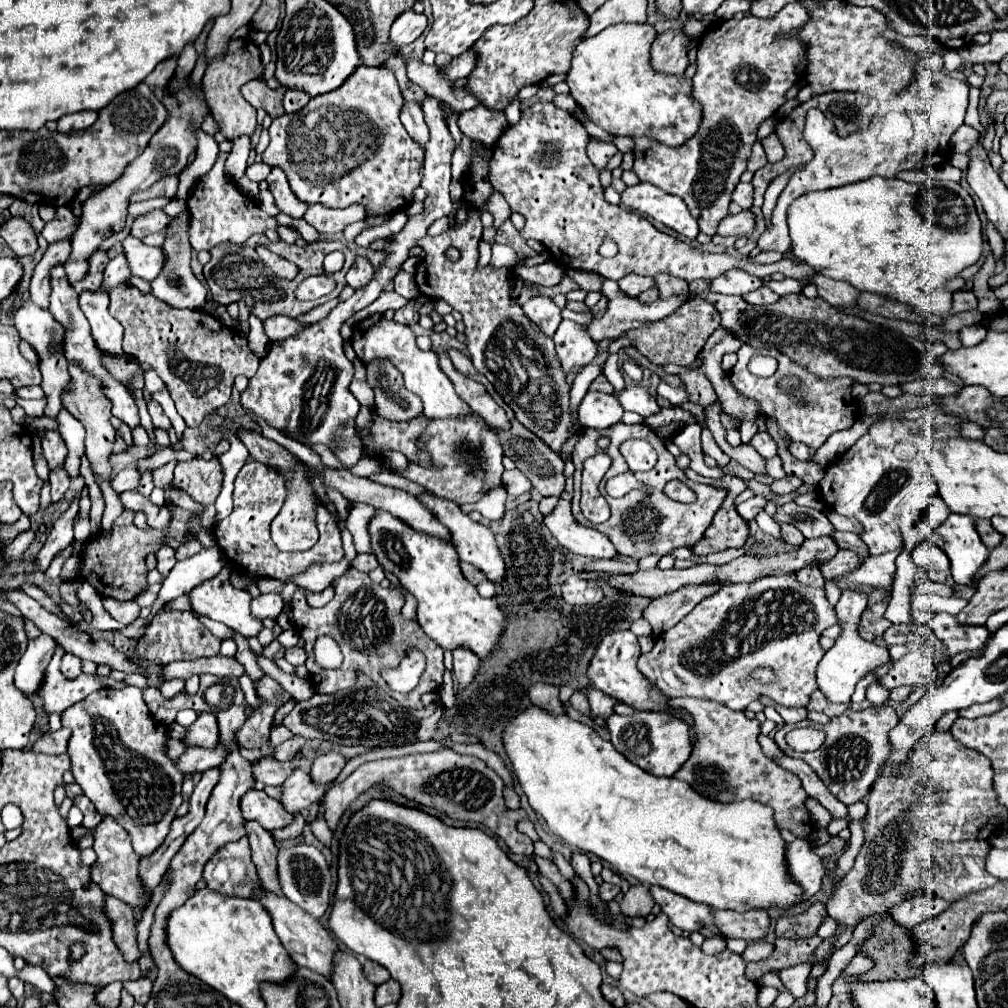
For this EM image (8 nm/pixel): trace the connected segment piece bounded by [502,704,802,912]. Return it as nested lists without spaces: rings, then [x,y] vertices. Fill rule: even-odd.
[[[534,704],[510,720],[506,732],[502,732],[502,744],[530,806],[546,820],[548,830],[572,850],[594,854],[612,864],[618,874],[632,876],[642,884],[662,886],[712,908],[730,908],[736,912],[750,908],[788,910],[798,902],[802,888],[786,872],[784,842],[770,806],[754,800],[734,804],[704,800],[682,780],[650,776],[650,772],[626,760],[612,742],[602,740],[594,728],[566,714],[554,716]]]

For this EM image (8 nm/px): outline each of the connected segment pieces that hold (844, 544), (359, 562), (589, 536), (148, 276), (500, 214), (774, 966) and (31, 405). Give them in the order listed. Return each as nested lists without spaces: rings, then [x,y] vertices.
[[[834,532],[832,538],[838,540],[838,546],[840,546],[840,548],[850,548],[850,550],[854,550],[854,552],[858,554],[858,558],[860,558],[860,564],[866,562],[866,556],[868,556],[870,552],[868,552],[866,544],[862,544],[862,540],[860,540],[854,532]]]
[[[358,554],[354,560],[352,560],[352,568],[358,568],[362,572],[370,572],[376,568],[376,558],[374,554]]]
[[[560,498],[554,510],[544,518],[546,528],[552,532],[552,536],[564,546],[566,550],[588,556],[588,558],[614,558],[618,556],[612,542],[602,534],[588,526],[582,526],[574,520],[570,512],[570,502]]]
[[[128,236],[122,242],[122,252],[126,252],[126,260],[130,264],[130,272],[134,276],[140,276],[148,282],[152,282],[162,266],[164,266],[164,254],[160,248],[154,246],[146,246],[142,240]]]
[[[494,190],[492,194],[490,194],[490,200],[486,200],[486,210],[494,216],[494,226],[498,228],[506,218],[510,218],[510,206],[508,206],[508,202],[504,200],[504,196],[498,192],[498,190]]]
[[[820,936],[810,938],[776,938],[774,954],[766,960],[750,962],[746,968],[746,976],[754,982],[760,980],[760,976],[768,970],[784,970],[802,962],[808,962],[818,944],[822,942]]]
[[[44,396],[44,398],[38,399],[35,402],[33,400],[16,398],[16,403],[24,409],[27,417],[41,417],[44,414],[47,398]]]

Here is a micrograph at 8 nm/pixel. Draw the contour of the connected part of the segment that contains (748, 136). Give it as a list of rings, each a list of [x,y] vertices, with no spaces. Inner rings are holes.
[[[800,2],[786,4],[770,20],[756,16],[718,20],[698,42],[698,68],[692,78],[692,94],[702,106],[702,120],[694,138],[686,140],[682,148],[666,148],[658,144],[658,140],[636,138],[632,170],[642,182],[680,196],[698,222],[700,232],[708,236],[714,236],[720,220],[728,216],[730,196],[740,174],[746,170],[746,160],[756,142],[760,122],[770,118],[784,104],[784,94],[806,74],[802,44],[798,40],[776,42],[774,36],[778,32],[794,32],[806,20],[808,12]]]

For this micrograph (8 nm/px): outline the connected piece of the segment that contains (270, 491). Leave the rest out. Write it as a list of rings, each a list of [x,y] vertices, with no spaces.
[[[248,460],[244,468],[238,472],[234,482],[234,510],[228,518],[214,524],[214,536],[218,546],[224,552],[224,558],[234,566],[244,570],[246,574],[256,576],[270,576],[278,578],[286,584],[294,580],[294,576],[306,572],[312,564],[324,564],[324,562],[338,562],[344,558],[340,530],[324,504],[318,504],[316,508],[316,526],[320,530],[318,542],[306,550],[306,552],[280,552],[272,538],[270,538],[270,522],[280,512],[282,504],[286,500],[286,480],[280,474],[270,472],[264,464],[256,460]]]

